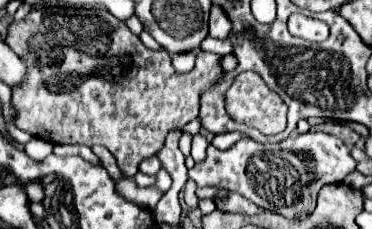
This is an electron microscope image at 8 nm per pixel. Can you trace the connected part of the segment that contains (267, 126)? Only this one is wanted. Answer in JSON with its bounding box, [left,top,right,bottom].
[225,72,287,136]

